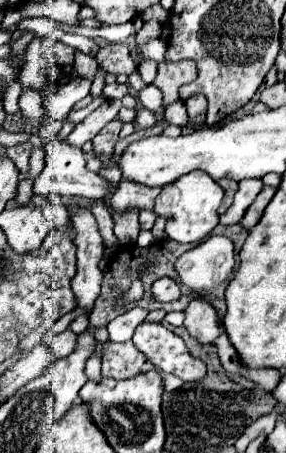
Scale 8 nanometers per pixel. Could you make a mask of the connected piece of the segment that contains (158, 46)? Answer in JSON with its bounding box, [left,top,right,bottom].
[138,37,166,61]

